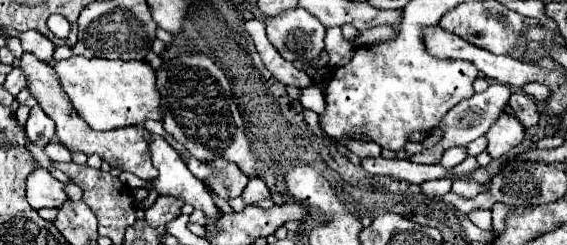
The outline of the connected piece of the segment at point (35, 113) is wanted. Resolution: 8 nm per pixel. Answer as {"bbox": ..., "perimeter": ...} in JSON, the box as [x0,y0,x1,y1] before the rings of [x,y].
{"bbox":[25,106,55,148],"perimeter":[[[35,106],[35,108],[31,108],[29,120],[25,124],[25,130],[27,130],[29,140],[43,148],[55,136],[55,122],[39,106]]]}

